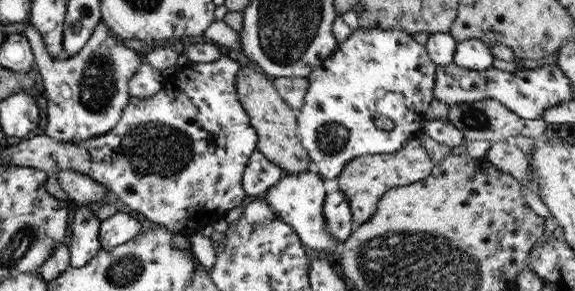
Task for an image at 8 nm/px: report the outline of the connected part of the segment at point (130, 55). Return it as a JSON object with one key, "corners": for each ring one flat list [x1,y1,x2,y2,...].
{"corners":[[101,19,93,27,91,36,73,56,51,59,45,50,37,28,27,23,24,36,30,45,35,68,41,75,45,92,45,130,51,140,79,144,107,133,119,122,121,111,127,106,128,80,141,64,142,56,123,45,121,39]]}

